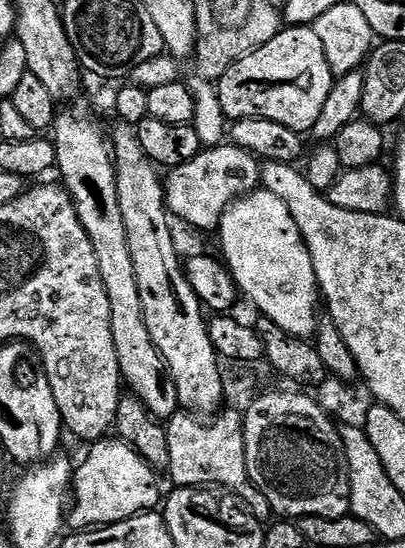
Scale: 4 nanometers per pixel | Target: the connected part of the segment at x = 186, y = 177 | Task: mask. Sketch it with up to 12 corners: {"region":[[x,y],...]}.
{"region":[[202,149],[164,179],[174,219],[216,231],[225,209],[261,186],[258,159]]}

